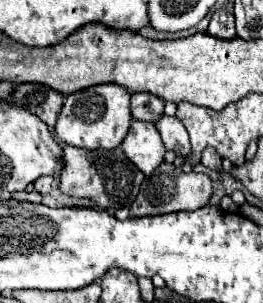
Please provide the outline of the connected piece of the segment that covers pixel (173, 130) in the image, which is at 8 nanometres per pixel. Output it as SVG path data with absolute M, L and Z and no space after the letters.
M163 114L155 122L155 126L157 126L157 130L159 130L161 138L163 138L165 148L175 150L181 158L189 154L189 136L187 136L187 130L185 130L185 126L181 124L179 118Z

